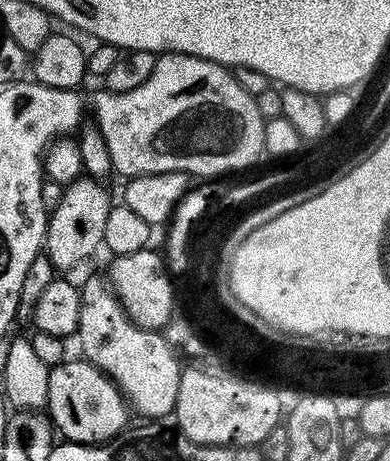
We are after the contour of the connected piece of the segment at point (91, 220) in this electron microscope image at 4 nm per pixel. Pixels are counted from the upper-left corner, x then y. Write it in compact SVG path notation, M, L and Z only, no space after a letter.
M82 178L64 189L59 207L48 217L43 245L54 269L61 271L62 268L65 271L62 273L69 274L88 256L95 255L97 247L102 247L111 211L109 192L105 187L102 181Z

